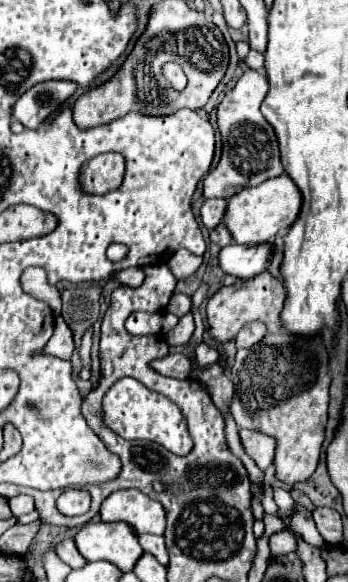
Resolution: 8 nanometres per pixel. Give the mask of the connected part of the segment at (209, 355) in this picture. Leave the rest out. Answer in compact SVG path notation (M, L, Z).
M200 343L194 351L194 361L198 363L198 367L208 367L212 363L218 363L218 357L220 357L220 353L204 343Z

